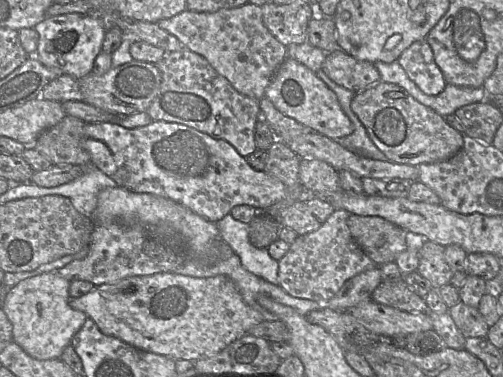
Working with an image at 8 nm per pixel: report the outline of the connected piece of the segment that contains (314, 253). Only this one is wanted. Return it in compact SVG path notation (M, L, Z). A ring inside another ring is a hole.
M335 209L318 230L297 236L288 252L278 260L278 285L285 292L293 297L326 303L346 281L377 266L352 238L347 225L350 214Z

